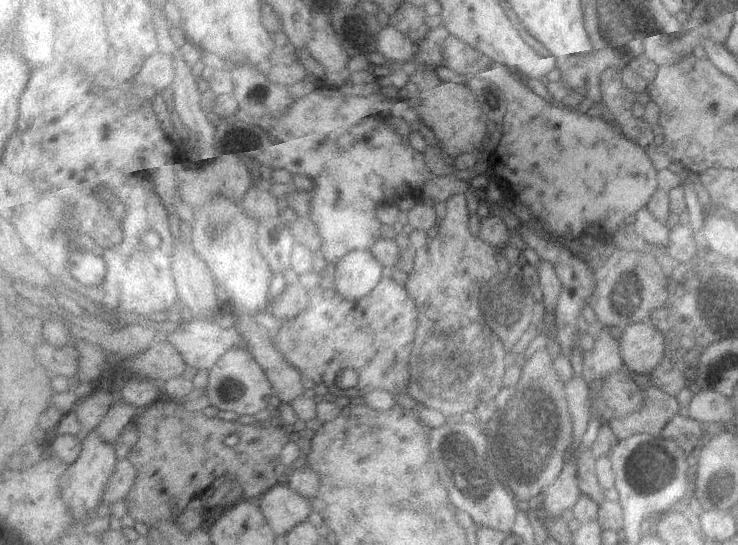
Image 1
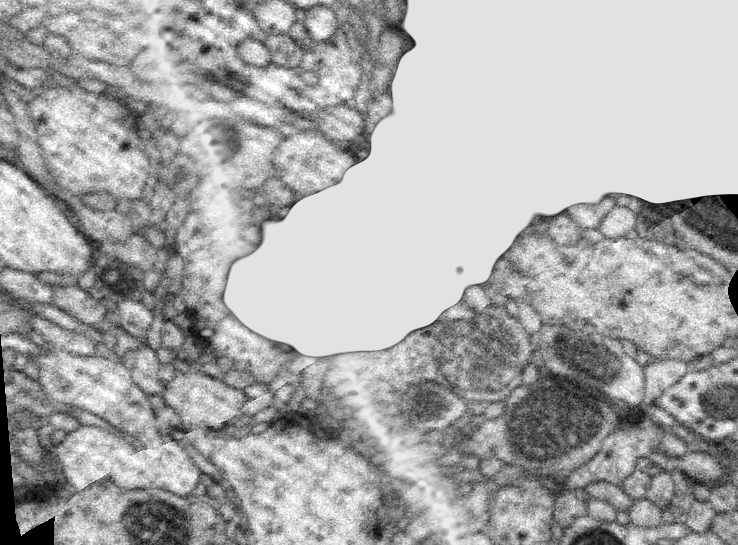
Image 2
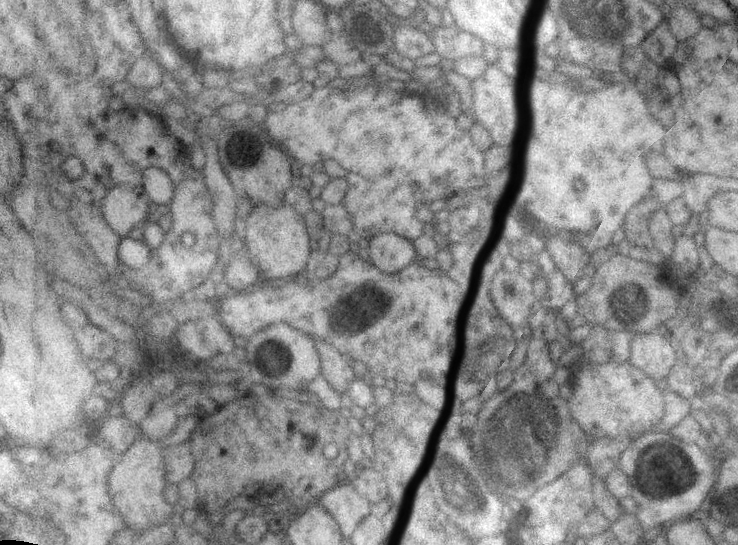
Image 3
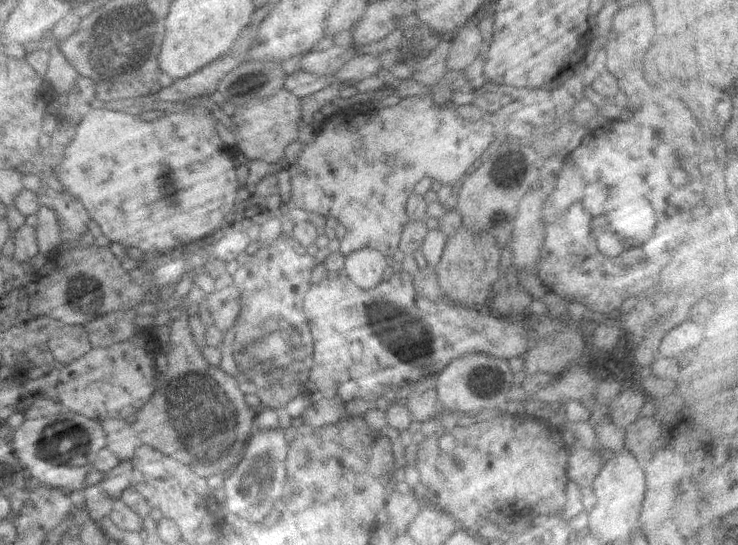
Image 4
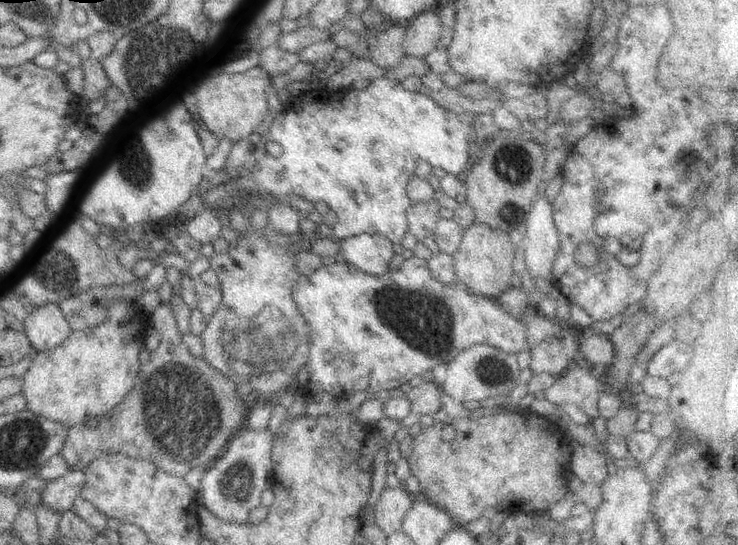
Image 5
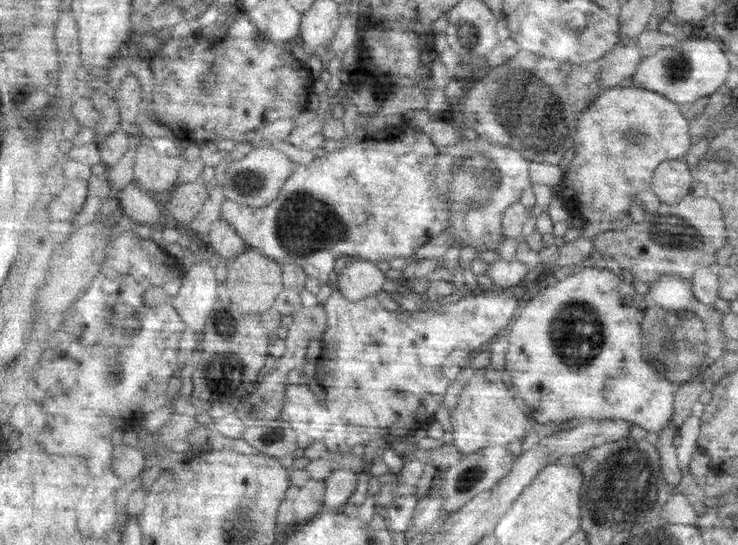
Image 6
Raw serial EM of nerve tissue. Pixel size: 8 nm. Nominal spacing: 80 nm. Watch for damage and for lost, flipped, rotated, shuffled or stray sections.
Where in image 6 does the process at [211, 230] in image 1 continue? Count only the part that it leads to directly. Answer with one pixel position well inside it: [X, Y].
[253, 282]

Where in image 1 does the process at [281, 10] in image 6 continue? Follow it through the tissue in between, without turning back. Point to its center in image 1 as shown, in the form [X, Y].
[284, 508]

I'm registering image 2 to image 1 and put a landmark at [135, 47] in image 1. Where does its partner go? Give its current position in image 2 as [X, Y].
[121, 45]

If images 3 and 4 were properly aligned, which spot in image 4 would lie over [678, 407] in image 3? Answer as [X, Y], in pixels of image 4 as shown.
[48, 389]

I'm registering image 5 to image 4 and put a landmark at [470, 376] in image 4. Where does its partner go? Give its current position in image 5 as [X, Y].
[479, 364]

